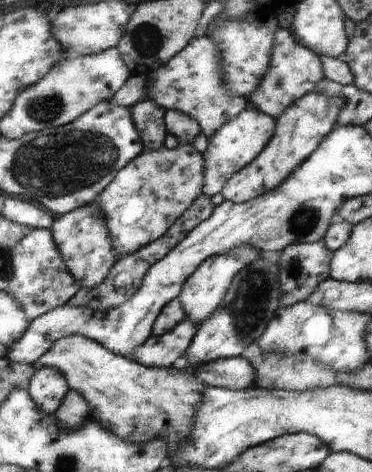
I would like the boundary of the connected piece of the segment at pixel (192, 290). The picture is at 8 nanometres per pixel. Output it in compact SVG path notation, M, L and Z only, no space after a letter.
M239 246L235 249L230 249L226 254L217 254L206 259L195 274L187 280L178 298L186 311L186 317L196 323L197 327L206 321L206 319L220 307L224 295L227 294L231 286L232 279L234 279L245 266L248 266L259 258L259 252L260 251L249 246Z

